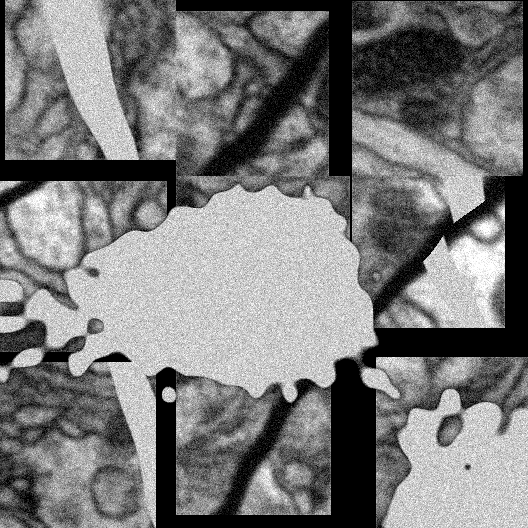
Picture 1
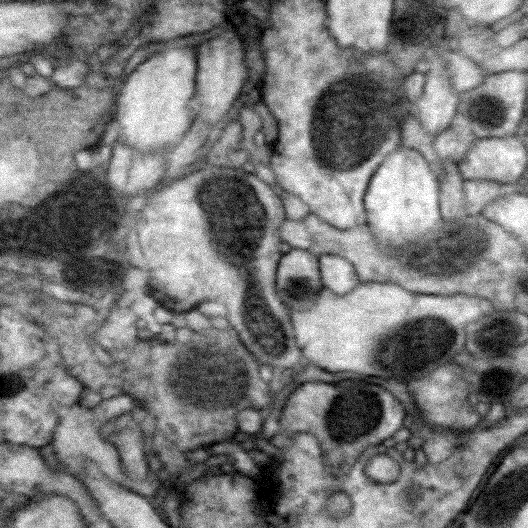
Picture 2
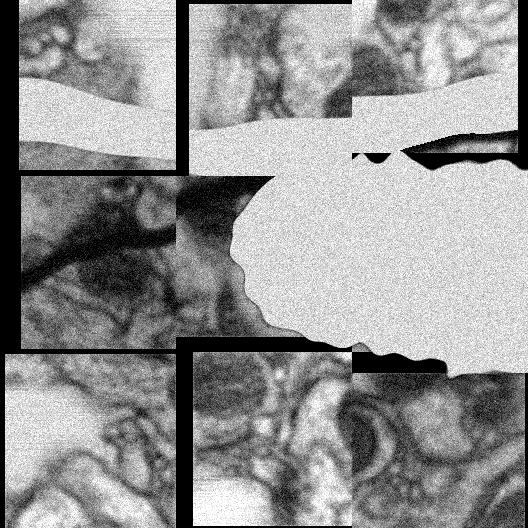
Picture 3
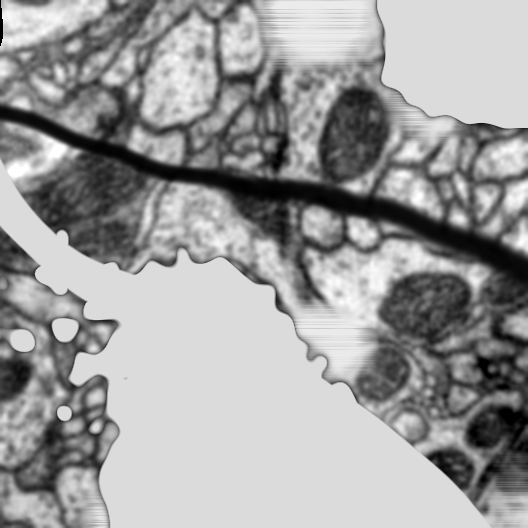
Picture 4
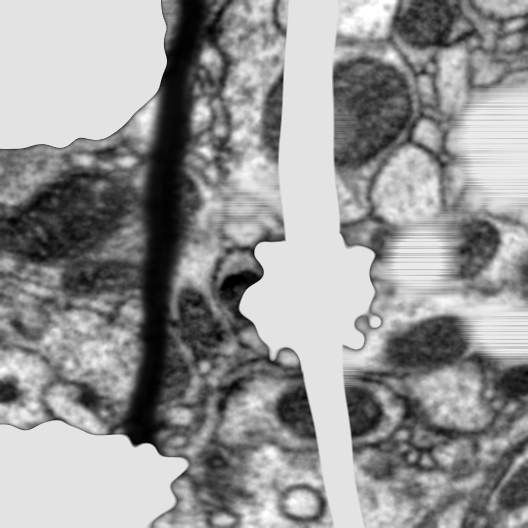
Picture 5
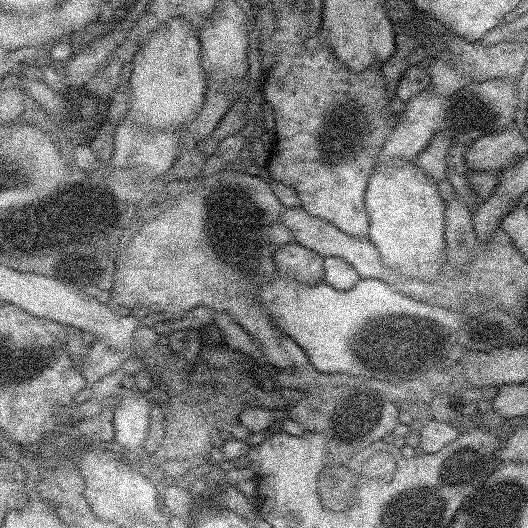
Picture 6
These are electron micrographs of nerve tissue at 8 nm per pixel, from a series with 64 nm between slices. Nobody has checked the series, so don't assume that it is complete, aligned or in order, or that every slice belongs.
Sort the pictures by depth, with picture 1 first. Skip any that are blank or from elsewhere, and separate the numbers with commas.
1, 6, 4, 2, 3, 5

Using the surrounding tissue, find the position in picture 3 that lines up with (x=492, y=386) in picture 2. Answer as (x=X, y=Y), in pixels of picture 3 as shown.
(x=486, y=411)

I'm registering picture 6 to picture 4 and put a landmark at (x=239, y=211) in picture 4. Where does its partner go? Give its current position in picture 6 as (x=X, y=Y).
(x=211, y=258)

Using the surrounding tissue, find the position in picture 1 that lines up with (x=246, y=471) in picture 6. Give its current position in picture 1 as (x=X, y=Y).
(x=20, y=469)

